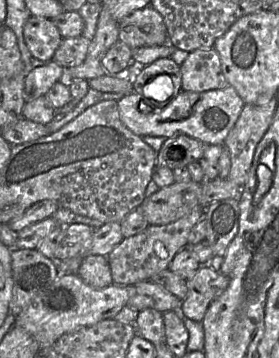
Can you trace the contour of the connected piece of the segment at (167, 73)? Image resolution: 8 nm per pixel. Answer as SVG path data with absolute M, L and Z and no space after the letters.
M162 58L155 62L144 66L139 71L139 74L130 79L133 84L133 91L140 94L144 99L145 88L151 80L155 79L167 79L172 80L172 100L182 91L182 78L180 66L177 65L172 58Z

